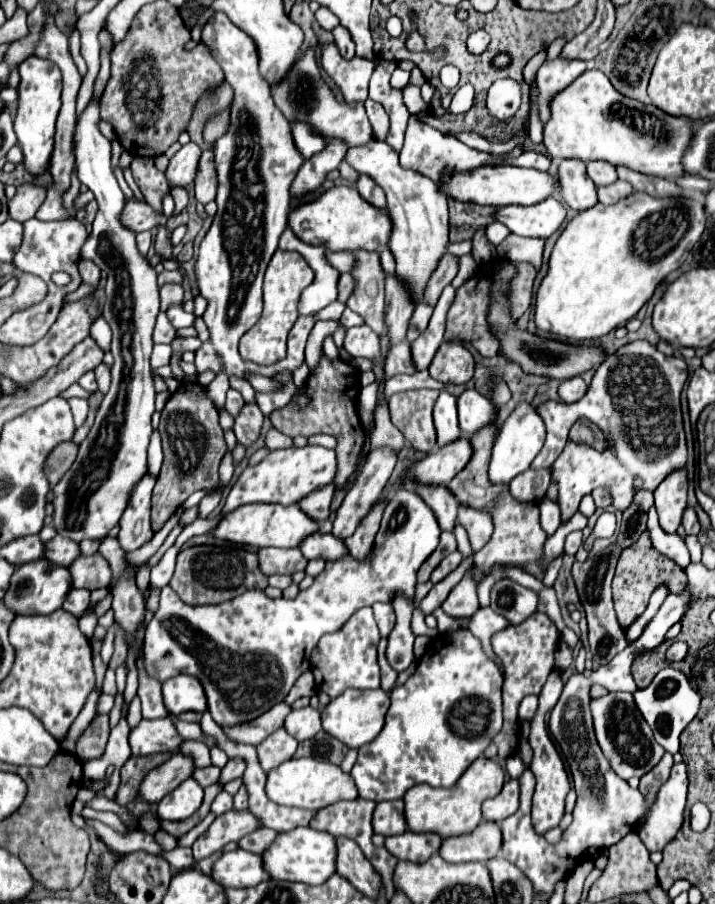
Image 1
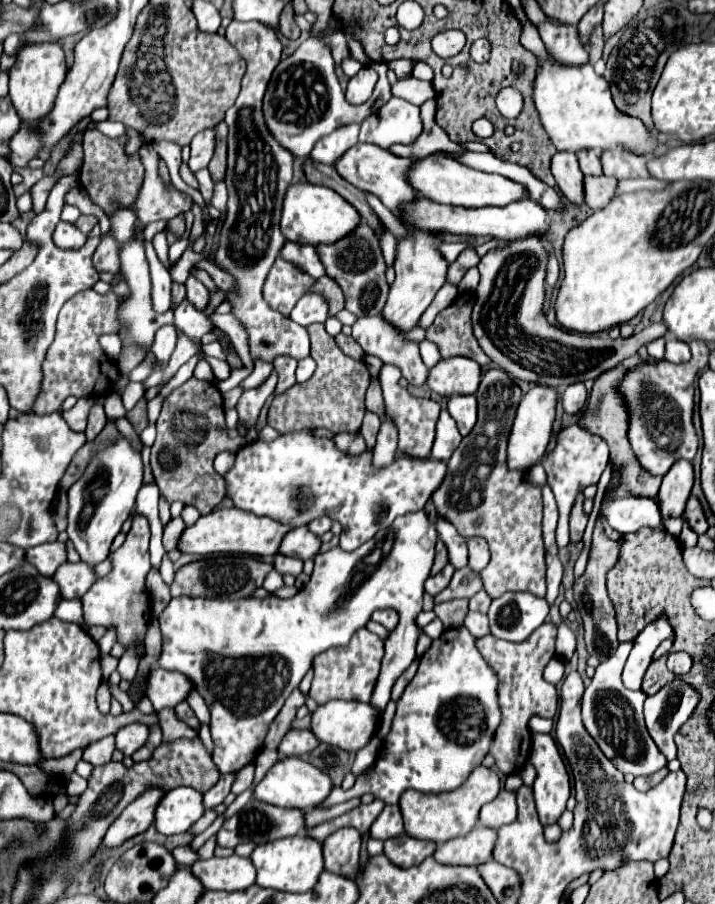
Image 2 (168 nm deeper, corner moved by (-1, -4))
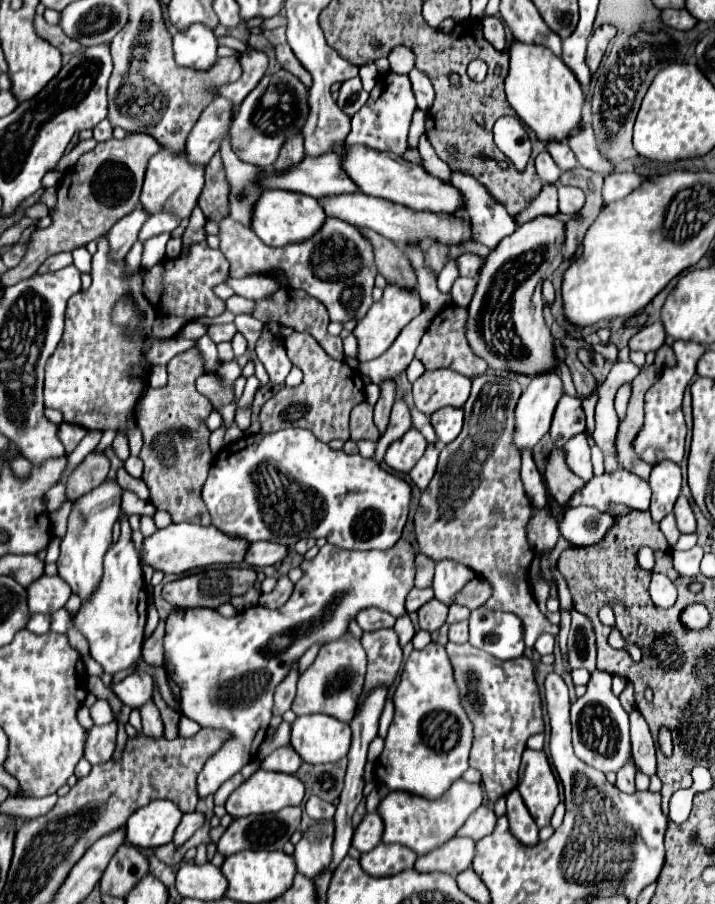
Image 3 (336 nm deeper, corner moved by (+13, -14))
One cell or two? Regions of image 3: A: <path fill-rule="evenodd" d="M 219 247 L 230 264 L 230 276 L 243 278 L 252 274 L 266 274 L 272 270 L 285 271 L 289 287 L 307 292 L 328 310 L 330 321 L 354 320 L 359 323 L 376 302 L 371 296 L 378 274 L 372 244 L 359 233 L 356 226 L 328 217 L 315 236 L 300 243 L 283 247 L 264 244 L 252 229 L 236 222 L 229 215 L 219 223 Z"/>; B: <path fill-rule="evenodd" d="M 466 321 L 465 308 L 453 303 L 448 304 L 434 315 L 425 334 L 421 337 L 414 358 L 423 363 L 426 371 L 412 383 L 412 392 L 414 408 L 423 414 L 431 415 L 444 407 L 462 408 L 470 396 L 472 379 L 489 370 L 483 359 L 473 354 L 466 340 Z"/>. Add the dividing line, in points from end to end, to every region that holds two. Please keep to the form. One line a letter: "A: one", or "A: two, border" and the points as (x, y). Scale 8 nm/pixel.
A: one
B: two, border (426, 371), (450, 368), (471, 379)

